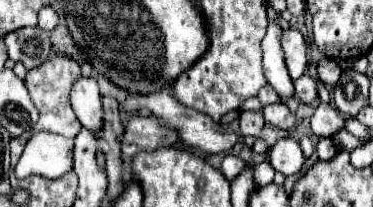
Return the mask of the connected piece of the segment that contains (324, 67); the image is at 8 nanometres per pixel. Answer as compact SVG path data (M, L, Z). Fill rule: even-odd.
M320 59L318 61L318 75L324 83L334 85L342 75L342 67L338 65L336 59Z

